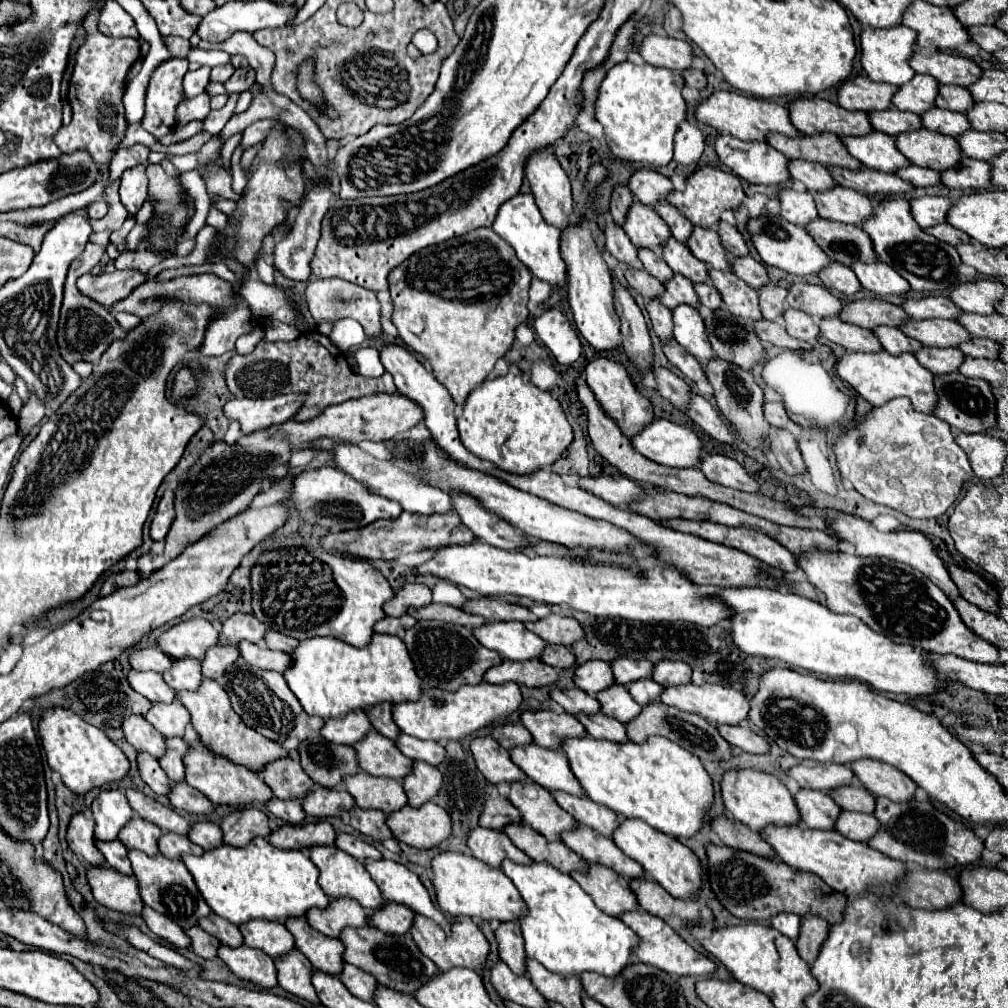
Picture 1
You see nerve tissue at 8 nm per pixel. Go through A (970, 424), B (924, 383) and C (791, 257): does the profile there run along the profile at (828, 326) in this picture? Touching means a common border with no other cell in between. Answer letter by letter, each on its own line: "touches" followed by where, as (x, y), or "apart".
A: apart
B: touches (864, 351)
C: apart

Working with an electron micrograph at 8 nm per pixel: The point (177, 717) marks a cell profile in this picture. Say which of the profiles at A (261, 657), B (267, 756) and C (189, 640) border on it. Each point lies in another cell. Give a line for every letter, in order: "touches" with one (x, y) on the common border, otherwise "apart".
A: apart
B: touches (185, 708)
C: apart

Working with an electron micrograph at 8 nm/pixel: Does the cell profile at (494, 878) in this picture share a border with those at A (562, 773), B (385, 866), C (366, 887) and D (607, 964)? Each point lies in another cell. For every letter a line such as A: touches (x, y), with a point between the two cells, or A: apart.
A: apart
B: touches (443, 912)
C: apart
D: touches (517, 891)

